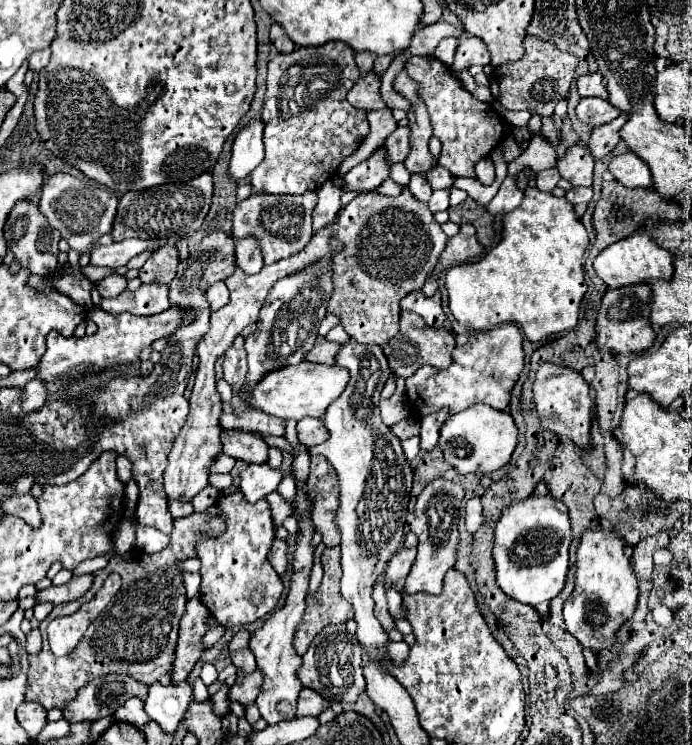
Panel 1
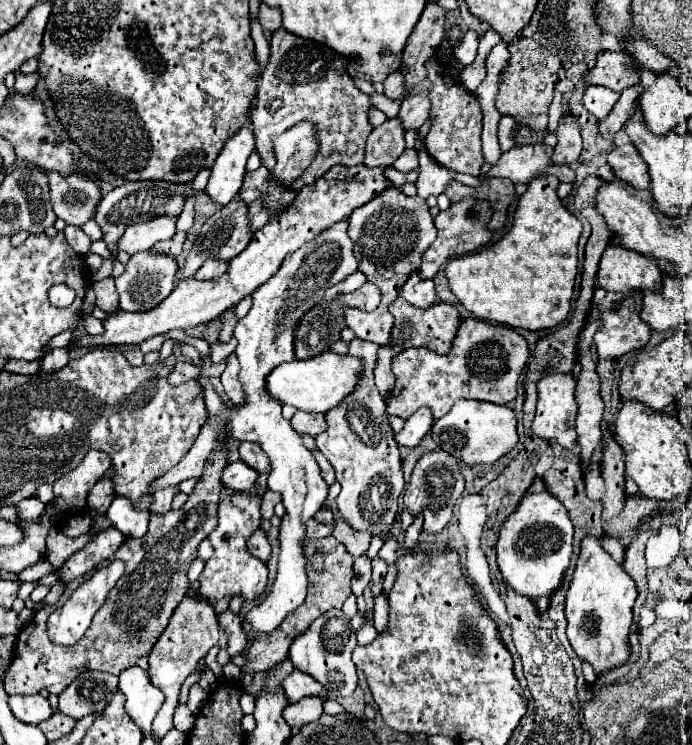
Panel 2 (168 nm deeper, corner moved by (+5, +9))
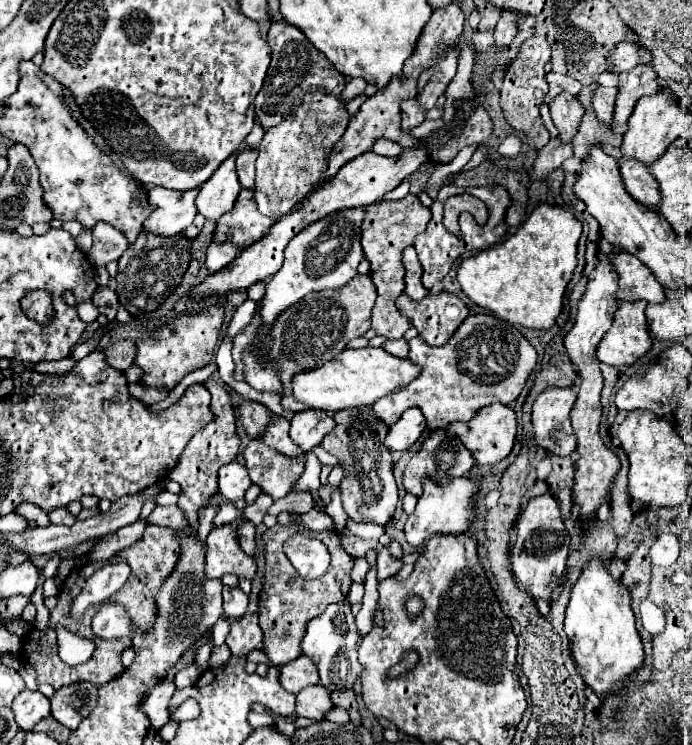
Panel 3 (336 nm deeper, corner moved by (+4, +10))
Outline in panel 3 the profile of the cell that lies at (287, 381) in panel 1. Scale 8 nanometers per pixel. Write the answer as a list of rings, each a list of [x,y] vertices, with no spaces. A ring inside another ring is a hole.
[[[360,348],[360,350],[342,350],[334,360],[324,364],[322,368],[300,372],[292,378],[292,392],[296,400],[304,402],[308,408],[320,410],[344,410],[356,406],[370,406],[378,398],[390,394],[392,390],[408,384],[420,372],[420,366],[410,360],[396,358],[382,348]]]

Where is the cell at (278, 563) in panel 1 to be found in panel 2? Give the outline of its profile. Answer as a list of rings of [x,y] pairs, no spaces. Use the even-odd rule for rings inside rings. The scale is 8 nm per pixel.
[[[257,529],[249,539],[247,539],[247,549],[253,557],[261,559],[261,561],[267,561],[269,555],[271,555],[271,545],[267,541],[267,535],[263,529]]]

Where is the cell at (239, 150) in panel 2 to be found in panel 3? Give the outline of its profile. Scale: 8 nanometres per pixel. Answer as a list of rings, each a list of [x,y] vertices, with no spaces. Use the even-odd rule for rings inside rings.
[[[234,152],[220,168],[200,186],[200,194],[196,198],[196,208],[202,216],[208,220],[218,220],[224,212],[232,210],[238,194],[240,194],[240,182],[236,174],[236,156]]]

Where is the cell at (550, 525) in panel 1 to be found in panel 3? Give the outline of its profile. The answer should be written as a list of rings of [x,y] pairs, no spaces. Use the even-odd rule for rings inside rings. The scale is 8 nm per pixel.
[[[550,492],[530,498],[516,524],[516,542],[510,550],[512,576],[526,588],[532,598],[548,598],[550,584],[566,572],[568,554],[570,534],[560,518],[560,506],[556,498]]]

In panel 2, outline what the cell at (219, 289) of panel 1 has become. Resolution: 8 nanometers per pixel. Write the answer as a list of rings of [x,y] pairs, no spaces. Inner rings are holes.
[[[205,261],[205,265],[199,267],[199,271],[195,273],[195,279],[209,281],[209,279],[215,279],[215,277],[223,275],[225,271],[227,271],[227,263],[225,261]]]

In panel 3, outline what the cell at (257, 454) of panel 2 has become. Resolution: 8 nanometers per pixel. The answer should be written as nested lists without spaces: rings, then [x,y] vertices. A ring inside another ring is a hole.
[[[252,438],[246,446],[244,460],[252,482],[274,500],[284,498],[304,470],[304,458],[286,460],[286,456],[280,456],[278,452],[272,452],[272,448],[260,444],[258,438]]]

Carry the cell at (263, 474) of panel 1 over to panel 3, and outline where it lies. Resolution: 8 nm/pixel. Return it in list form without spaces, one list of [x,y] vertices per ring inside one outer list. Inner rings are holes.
[[[230,462],[220,468],[218,486],[226,500],[236,502],[236,500],[244,498],[246,490],[252,486],[252,482],[250,482],[250,476],[248,476],[248,470],[244,468],[244,464]]]

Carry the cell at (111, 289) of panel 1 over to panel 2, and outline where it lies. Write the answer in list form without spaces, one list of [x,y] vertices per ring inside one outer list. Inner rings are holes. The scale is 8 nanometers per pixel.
[[[107,277],[103,281],[93,283],[93,291],[95,291],[95,305],[99,309],[103,309],[105,313],[115,313],[119,311],[119,297],[115,291],[115,281],[113,277]]]

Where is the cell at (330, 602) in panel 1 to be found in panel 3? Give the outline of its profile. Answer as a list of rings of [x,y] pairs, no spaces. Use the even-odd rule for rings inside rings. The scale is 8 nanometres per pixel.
[[[276,524],[274,528],[268,528],[262,538],[266,544],[266,574],[264,574],[264,588],[260,594],[258,616],[260,616],[260,628],[264,632],[264,654],[274,666],[284,666],[300,656],[300,640],[304,636],[308,620],[320,616],[320,612],[324,612],[328,604],[348,604],[348,592],[352,586],[350,572],[354,566],[354,558],[340,546],[340,540],[334,530],[318,532],[316,538],[328,546],[332,562],[322,578],[306,580],[297,573],[284,554],[287,533],[292,533],[292,526]]]

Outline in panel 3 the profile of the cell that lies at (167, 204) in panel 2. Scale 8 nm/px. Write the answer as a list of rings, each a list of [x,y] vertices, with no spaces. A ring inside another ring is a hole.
[[[100,222],[92,228],[94,246],[88,252],[88,258],[94,266],[106,266],[112,260],[118,260],[124,252],[124,232],[116,230],[108,222]]]

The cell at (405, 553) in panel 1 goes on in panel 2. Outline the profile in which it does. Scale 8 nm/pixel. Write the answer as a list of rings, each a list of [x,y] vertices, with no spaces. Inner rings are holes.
[[[419,513],[419,517],[415,517],[413,523],[405,531],[405,547],[407,549],[411,549],[413,545],[417,545],[417,539],[421,535],[421,529],[423,529],[423,515]]]

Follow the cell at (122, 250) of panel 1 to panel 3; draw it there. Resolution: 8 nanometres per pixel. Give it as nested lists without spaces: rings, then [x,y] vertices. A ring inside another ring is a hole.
[[[156,186],[148,194],[154,204],[154,210],[148,216],[148,220],[142,224],[144,232],[152,232],[156,236],[176,236],[186,226],[192,224],[196,216],[194,200],[198,190],[178,192]]]

